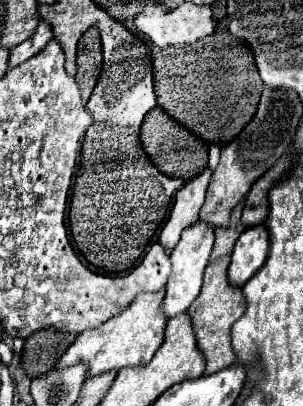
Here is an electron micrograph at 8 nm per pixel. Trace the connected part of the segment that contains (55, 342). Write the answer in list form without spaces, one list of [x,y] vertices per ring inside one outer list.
[[[41,329],[27,337],[21,351],[21,365],[25,373],[39,377],[51,371],[75,339],[77,333],[61,333],[57,329]]]

